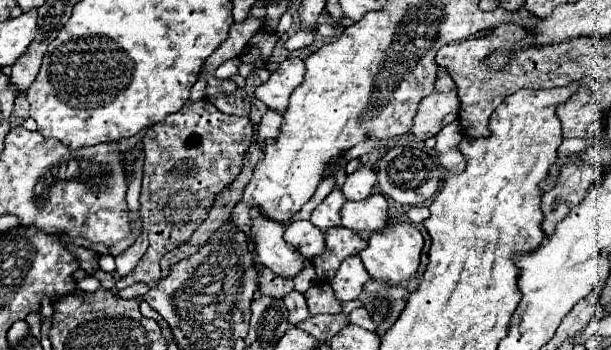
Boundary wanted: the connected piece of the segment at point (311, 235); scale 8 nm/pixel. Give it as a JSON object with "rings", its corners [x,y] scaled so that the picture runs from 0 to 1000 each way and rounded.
{"rings":[[[478,631],[475,643],[468,643],[465,683],[475,700],[481,700],[491,717],[491,729],[504,746],[527,729],[534,711],[530,666],[520,660],[507,631]]]}

